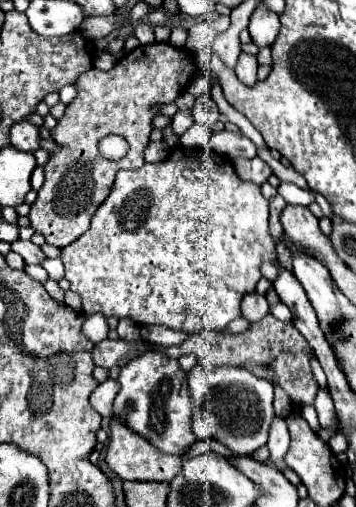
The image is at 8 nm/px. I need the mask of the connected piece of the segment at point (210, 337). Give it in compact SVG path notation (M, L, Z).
M265 316L261 322L253 322L251 328L245 330L243 334L229 334L227 330L223 330L223 332L207 330L207 332L193 334L181 346L171 346L171 348L159 346L157 352L163 352L163 354L167 352L167 356L173 356L173 358L179 358L183 354L195 354L201 364L247 368L255 376L265 378L271 384L279 384L287 392L289 400L297 406L299 406L299 402L313 404L315 394L319 390L317 380L309 366L311 348L307 344L307 340L297 332L295 326L279 322L273 316Z

